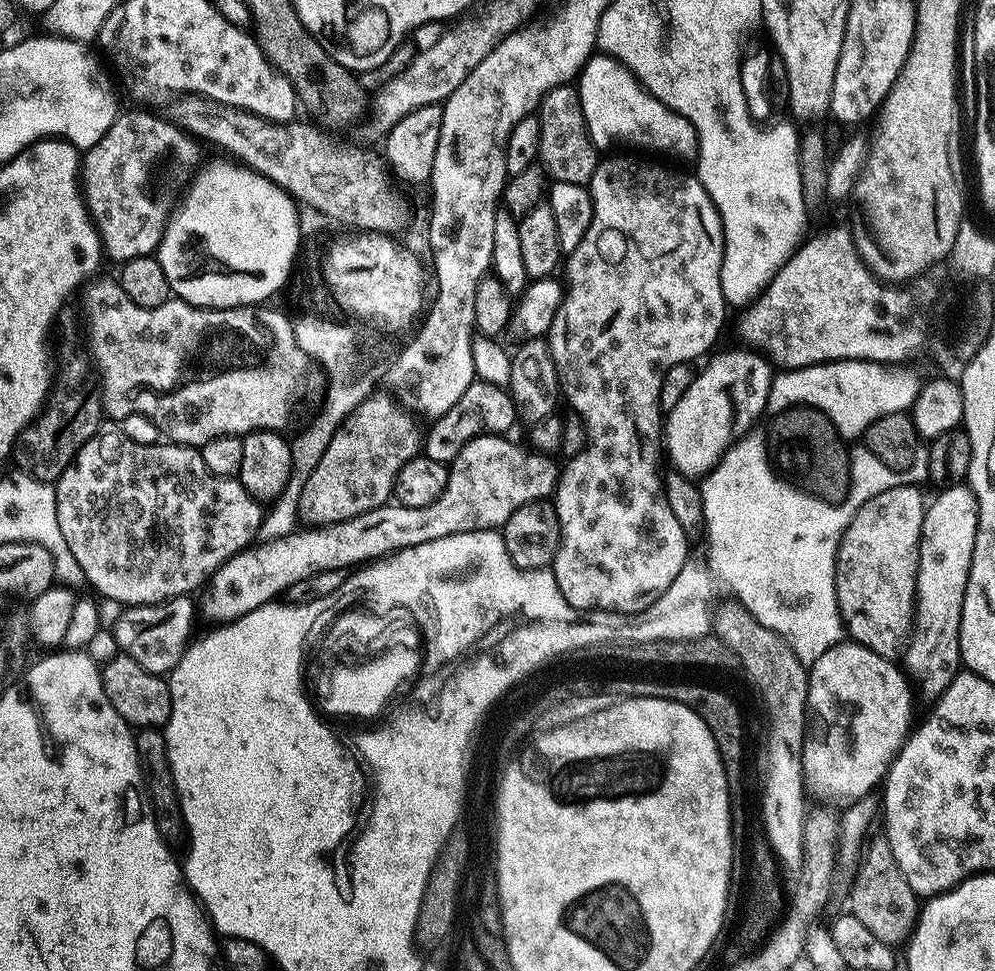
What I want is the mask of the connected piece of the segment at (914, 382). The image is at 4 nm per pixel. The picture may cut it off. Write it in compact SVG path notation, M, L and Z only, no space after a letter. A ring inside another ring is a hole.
M833 360L831 364L780 370L772 377L767 411L775 414L797 406L816 408L825 412L841 436L860 438L870 422L886 414L908 412L918 398L922 376L904 367L908 366L880 364L876 360Z

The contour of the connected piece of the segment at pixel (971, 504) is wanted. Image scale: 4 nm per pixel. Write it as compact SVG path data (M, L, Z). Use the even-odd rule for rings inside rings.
M967 483L952 484L948 488L939 489L935 493L937 496L931 497L930 503L924 509L924 521L922 522L922 534L920 535L920 553L918 554L918 574L916 575L916 622L912 631L912 638L908 642L902 653L902 664L905 669L920 680L920 686L925 694L938 698L950 686L950 682L961 671L962 661L960 659L960 627L962 626L962 602L966 598L966 582L970 578L970 566L974 558L974 538L978 538L978 502L976 495L973 494Z

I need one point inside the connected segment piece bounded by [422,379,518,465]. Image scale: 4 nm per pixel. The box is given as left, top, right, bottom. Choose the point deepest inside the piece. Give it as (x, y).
(485, 409)

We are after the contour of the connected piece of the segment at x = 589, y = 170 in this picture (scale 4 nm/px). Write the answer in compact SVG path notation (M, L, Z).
M568 82L551 88L540 99L538 115L540 118L539 167L543 168L555 182L587 185L598 163L598 149L592 144L588 133L577 89Z

